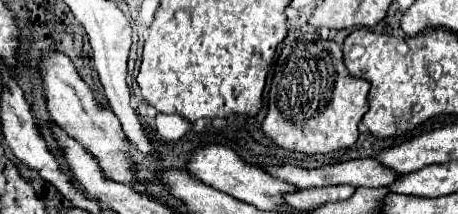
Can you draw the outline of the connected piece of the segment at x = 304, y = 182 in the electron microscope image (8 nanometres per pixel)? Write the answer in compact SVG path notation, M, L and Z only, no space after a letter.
M355 159L337 165L325 165L319 169L281 165L267 167L267 171L281 179L289 179L289 183L297 185L299 189L315 189L343 183L353 187L389 187L401 177L401 173L391 167L385 167L377 159Z

